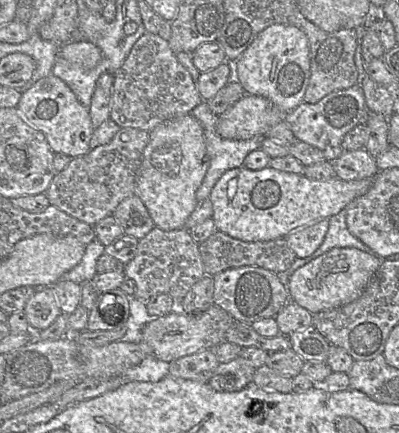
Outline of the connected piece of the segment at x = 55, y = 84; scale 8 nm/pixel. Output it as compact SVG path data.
M53 74L37 81L24 92L17 110L28 124L44 134L54 153L63 153L73 159L85 155L90 150L94 129L89 111L80 104L67 84Z

